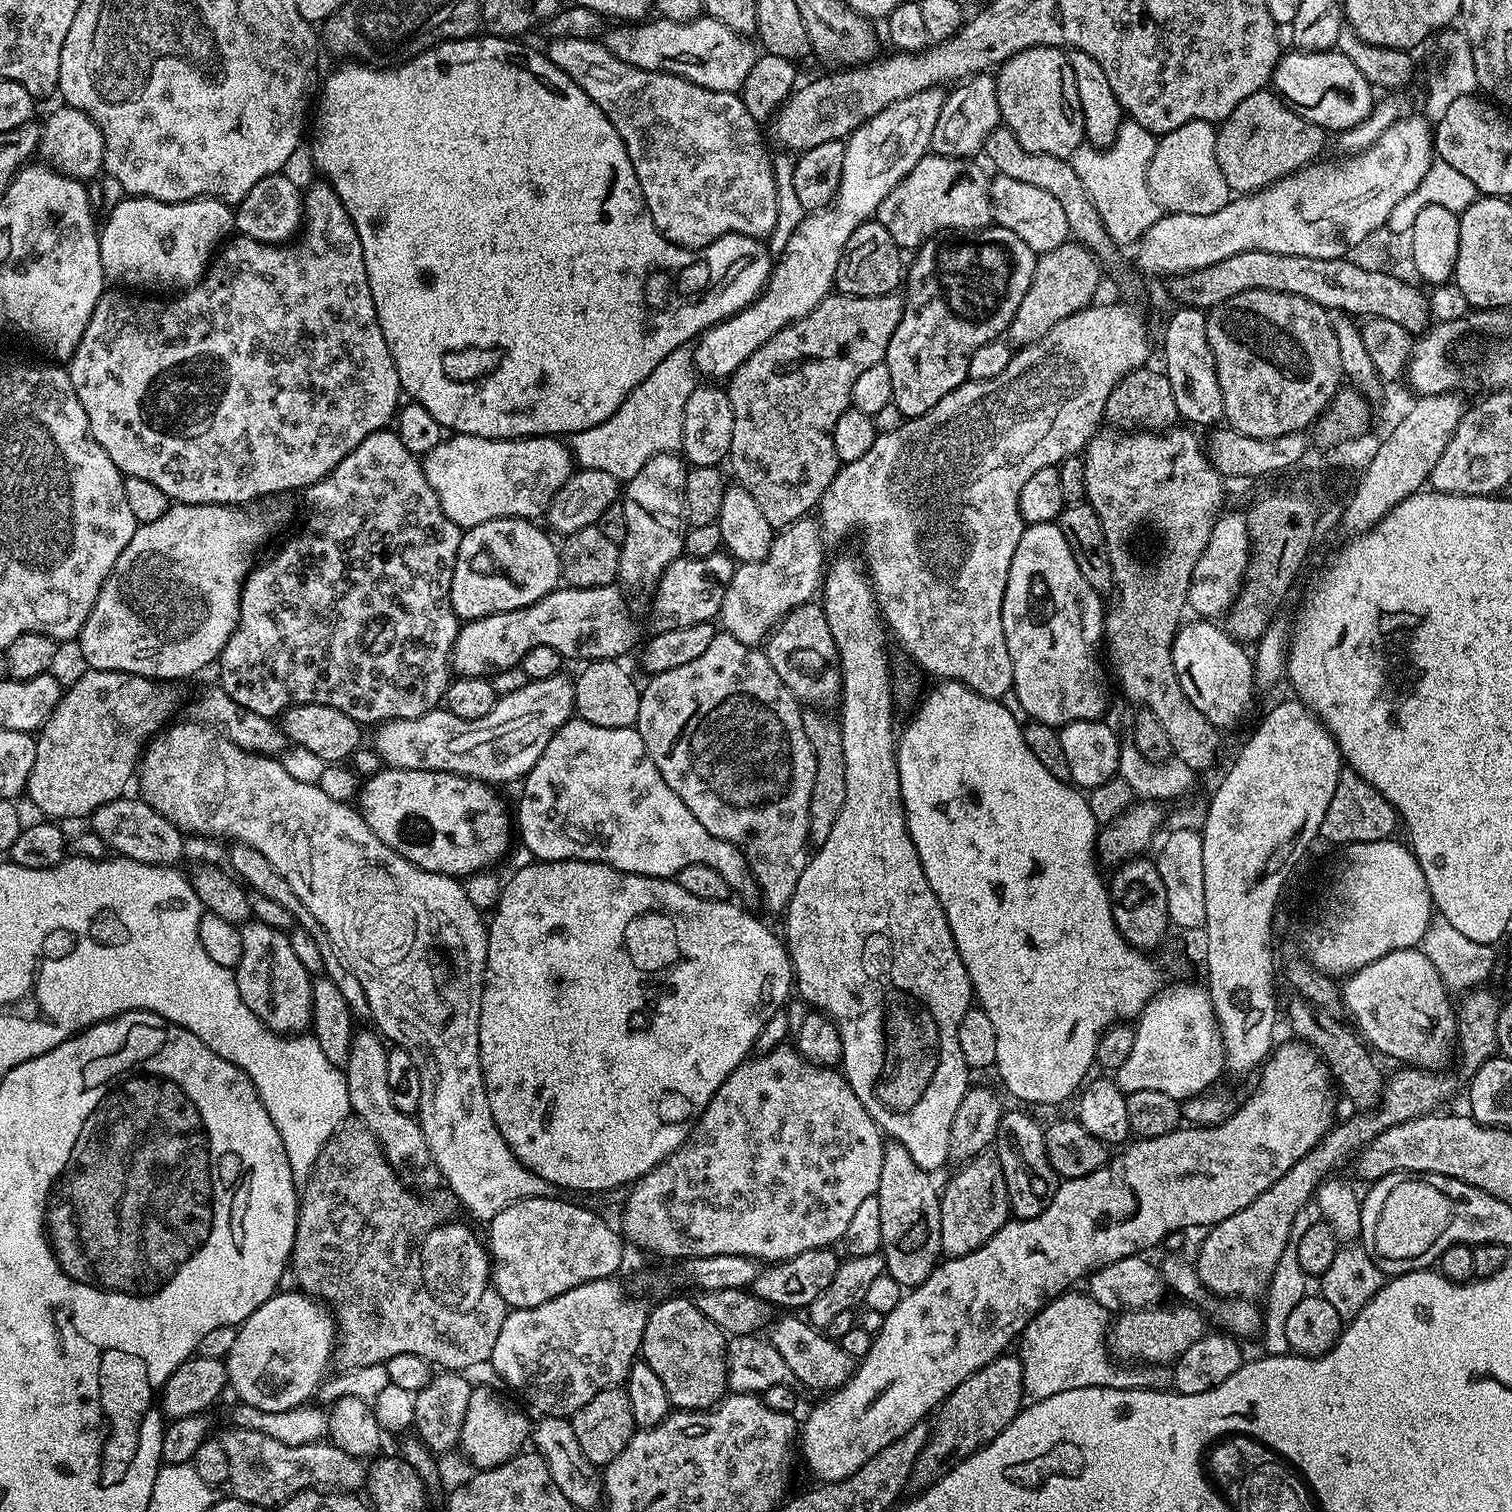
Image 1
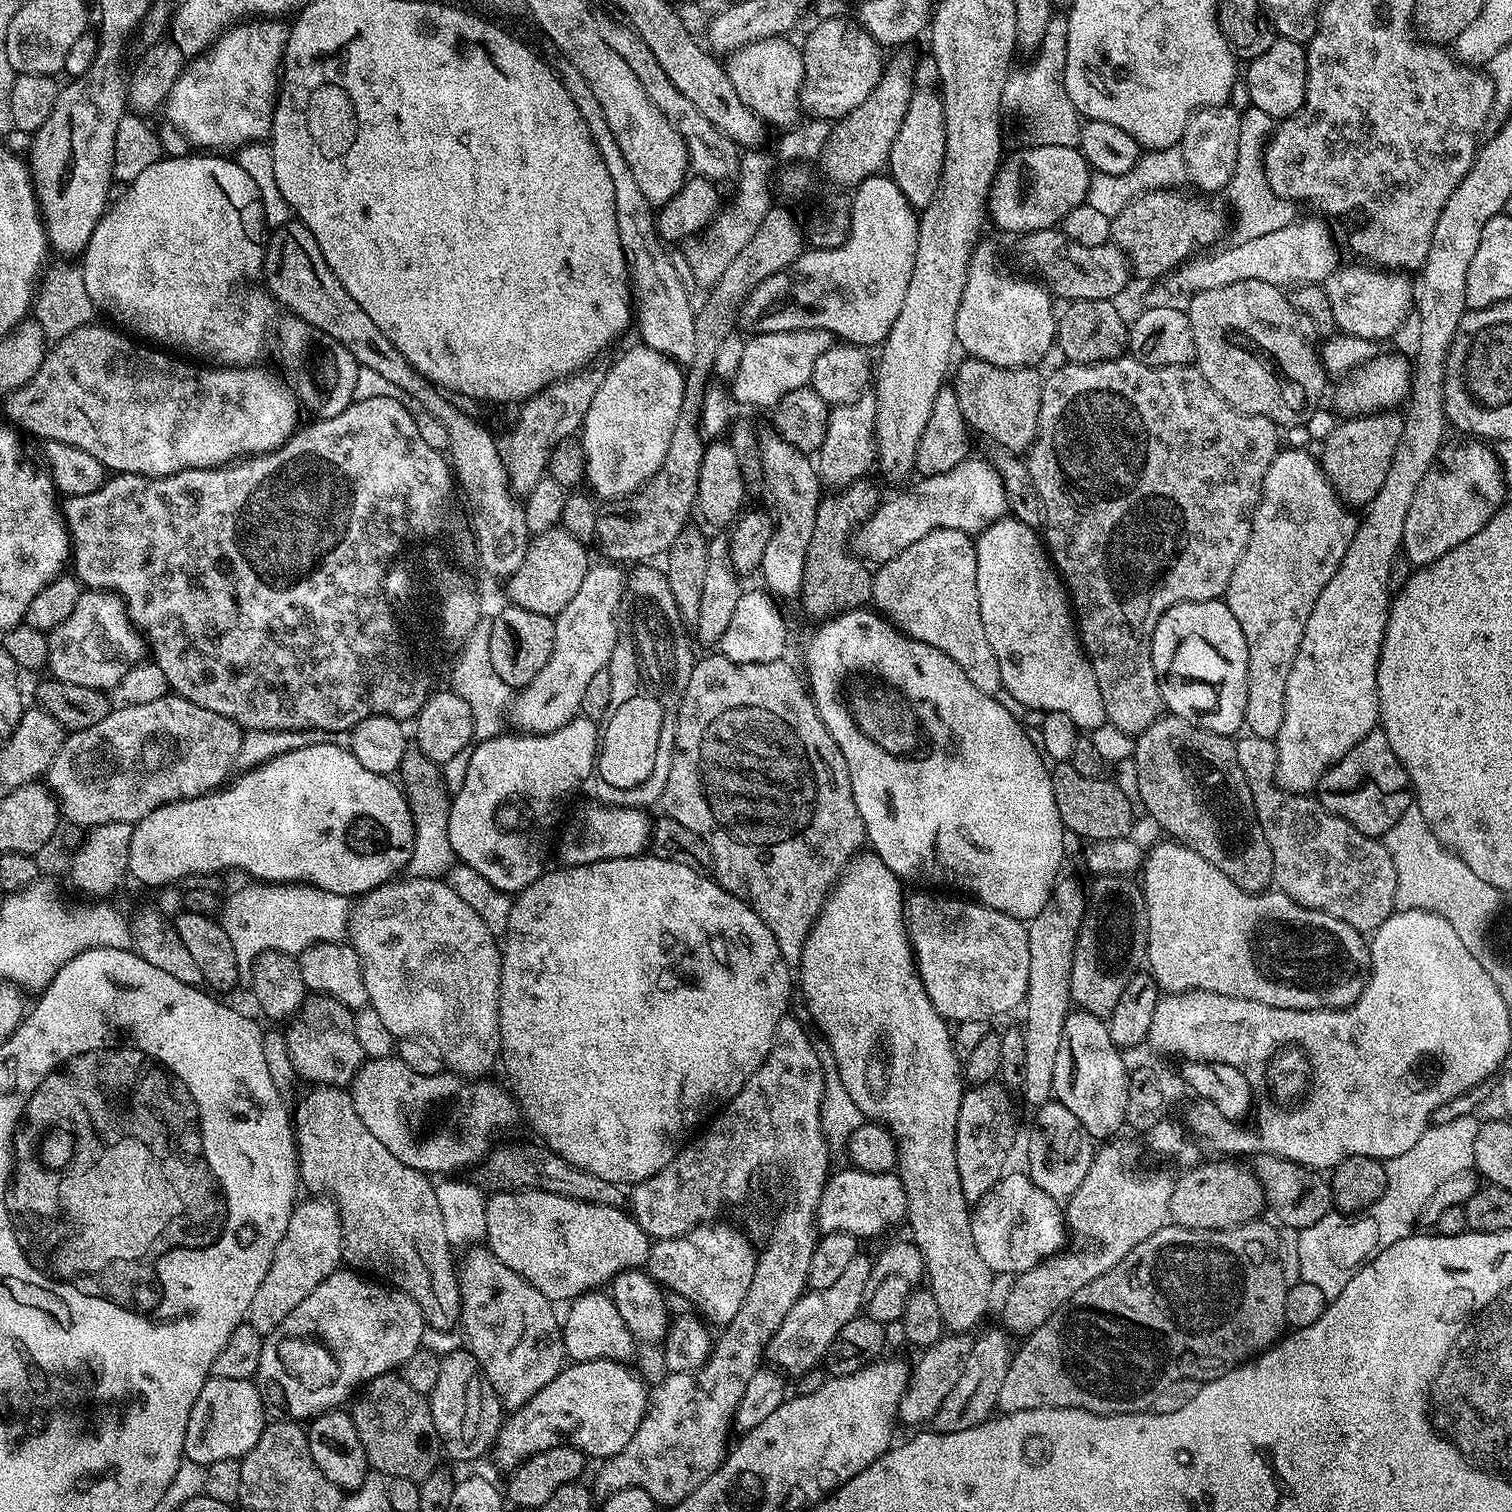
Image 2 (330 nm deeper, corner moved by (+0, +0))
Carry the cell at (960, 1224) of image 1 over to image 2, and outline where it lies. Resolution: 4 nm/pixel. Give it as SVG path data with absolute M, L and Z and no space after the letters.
M989 1082L969 1087L958 1110L956 1127L956 1161L958 1178L962 1182L964 1197L977 1202L1004 1176L1008 1151L1016 1128L1012 1125L1012 1096L1003 1083Z

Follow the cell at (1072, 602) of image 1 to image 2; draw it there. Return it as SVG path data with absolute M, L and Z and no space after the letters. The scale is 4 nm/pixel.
M1003 518L987 525L982 532L975 537L976 561L978 562L978 606L982 610L982 626L986 626L986 638L990 638L990 646L994 646L994 654L998 658L998 666L1002 674L1002 685L1020 704L1028 708L1040 708L1044 712L1066 712L1075 721L1077 729L1092 730L1101 723L1105 723L1104 707L1102 706L1102 694L1098 690L1098 682L1094 678L1092 661L1086 655L1082 647L1082 641L1078 635L1078 624L1074 619L1074 609L1070 603L1070 593L1060 575L1056 571L1056 565L1052 563L1051 555L1045 541L1036 532L1031 524L1023 524L1015 518Z

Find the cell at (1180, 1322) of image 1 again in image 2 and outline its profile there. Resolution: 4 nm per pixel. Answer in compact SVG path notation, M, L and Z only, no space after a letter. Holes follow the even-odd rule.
M1253 1218L1245 1223L1237 1224L1235 1228L1182 1228L1179 1226L1165 1226L1159 1228L1154 1234L1150 1234L1150 1238L1146 1238L1142 1242L1138 1242L1138 1246L1134 1246L1134 1250L1130 1250L1130 1254L1126 1254L1126 1258L1122 1262L1118 1262L1118 1266L1114 1266L1109 1272L1094 1278L1089 1284L1083 1284L1078 1290L1078 1294L1074 1294L1074 1298L1070 1298L1063 1306L1054 1314L1050 1314L1050 1318L1046 1318L1046 1322L1042 1322L1042 1326L1038 1326L1033 1332L1027 1333L1024 1345L1015 1349L1012 1361L1010 1362L1010 1370L1006 1370L1006 1382L1002 1382L1002 1390L998 1394L996 1403L1001 1413L1017 1412L1018 1410L1026 1410L1030 1408L1039 1408L1041 1406L1079 1406L1088 1409L1089 1412L1099 1412L1107 1414L1110 1412L1135 1412L1137 1410L1147 1409L1149 1406L1155 1405L1158 1394L1162 1390L1166 1390L1168 1381L1183 1380L1187 1381L1188 1376L1192 1376L1195 1372L1212 1372L1208 1374L1219 1374L1225 1370L1231 1369L1233 1366L1247 1361L1249 1358L1255 1357L1257 1354L1269 1349L1273 1344L1281 1339L1282 1333L1286 1328L1286 1294L1288 1293L1289 1281L1284 1281L1284 1268L1280 1265L1280 1240L1276 1237L1276 1232L1270 1225L1264 1221L1264 1218ZM1076 1336L1085 1336L1088 1340L1093 1340L1100 1348L1105 1348L1108 1352L1091 1352L1088 1348L1076 1344Z

